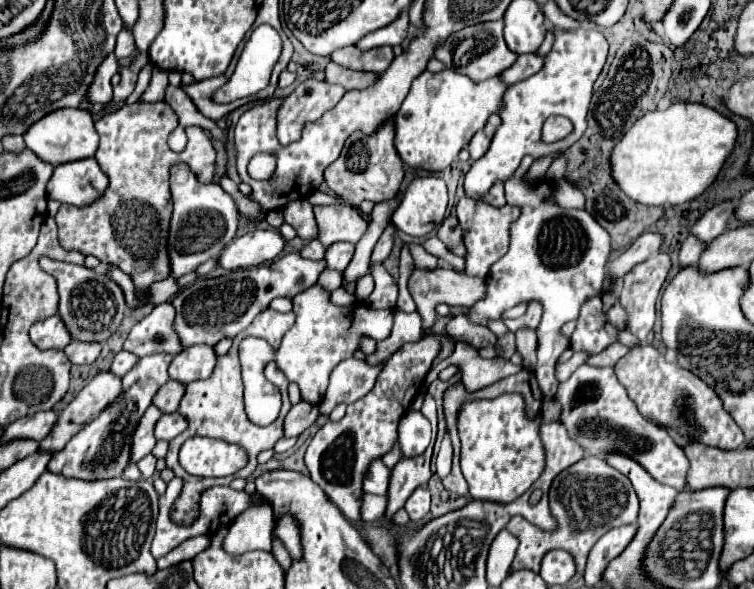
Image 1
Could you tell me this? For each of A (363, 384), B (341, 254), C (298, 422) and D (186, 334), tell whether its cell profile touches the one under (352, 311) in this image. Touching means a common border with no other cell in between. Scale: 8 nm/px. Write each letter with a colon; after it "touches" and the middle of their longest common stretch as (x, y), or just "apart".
A: touches (329, 378)
B: apart
C: touches (309, 403)
D: touches (304, 290)

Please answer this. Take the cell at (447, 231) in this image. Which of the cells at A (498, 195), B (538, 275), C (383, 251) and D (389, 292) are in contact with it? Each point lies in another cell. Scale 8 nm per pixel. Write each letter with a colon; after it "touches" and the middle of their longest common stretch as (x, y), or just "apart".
A: apart
B: apart
C: apart
D: apart

